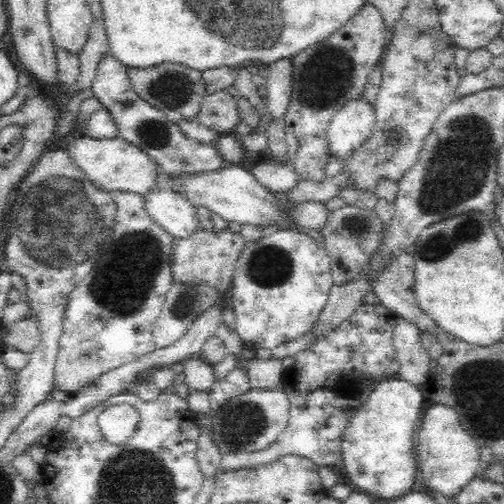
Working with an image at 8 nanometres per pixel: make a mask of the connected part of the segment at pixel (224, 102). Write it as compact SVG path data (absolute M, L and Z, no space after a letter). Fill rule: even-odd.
M220 89L203 98L199 104L199 112L195 116L198 124L214 133L229 132L239 122L238 106L228 91Z

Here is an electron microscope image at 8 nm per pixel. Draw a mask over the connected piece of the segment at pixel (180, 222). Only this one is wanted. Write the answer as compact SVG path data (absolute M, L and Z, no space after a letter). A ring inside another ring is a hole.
M166 187L146 195L150 213L178 238L194 238L208 229L198 213L198 207L190 199L170 192Z

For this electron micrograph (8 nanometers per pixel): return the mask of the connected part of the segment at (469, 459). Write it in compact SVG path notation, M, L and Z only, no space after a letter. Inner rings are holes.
M440 404L430 406L421 415L420 423L416 428L416 443L418 466L422 471L423 479L429 486L429 490L440 492L443 495L449 495L474 478L479 461L478 447L468 432L463 429L456 412L452 408Z

